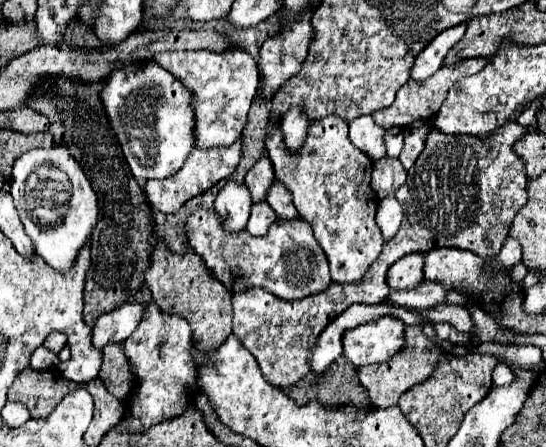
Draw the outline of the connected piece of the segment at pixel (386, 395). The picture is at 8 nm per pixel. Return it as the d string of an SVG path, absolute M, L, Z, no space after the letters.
M406 326L406 346L390 358L390 362L382 362L378 366L362 366L358 368L358 380L370 394L370 402L374 408L392 408L398 404L400 396L410 390L412 386L428 380L438 366L440 358L446 358L450 354L448 348L436 346L420 326Z

